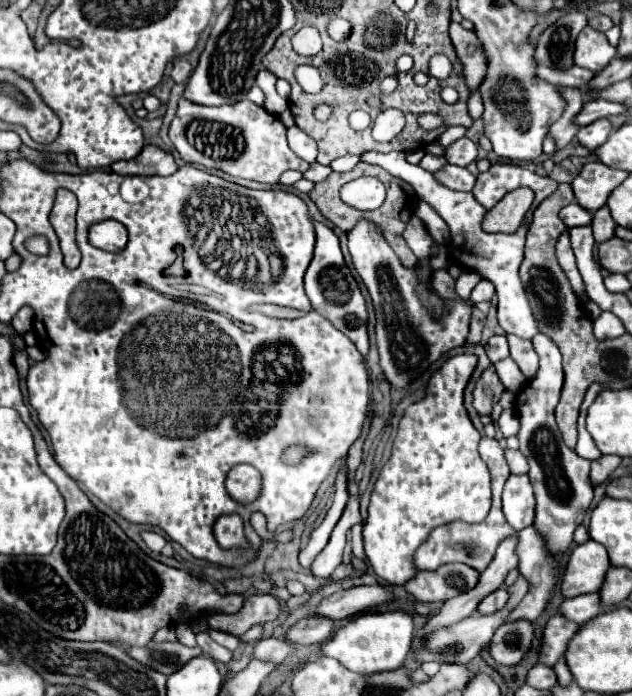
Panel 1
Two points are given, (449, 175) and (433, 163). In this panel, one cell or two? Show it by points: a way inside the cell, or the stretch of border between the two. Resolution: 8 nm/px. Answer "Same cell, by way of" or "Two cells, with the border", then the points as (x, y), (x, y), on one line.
Two cells, with the border (435, 174), (437, 171), (440, 171), (443, 167), (446, 167), (448, 164)

